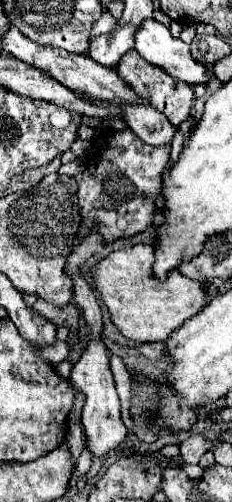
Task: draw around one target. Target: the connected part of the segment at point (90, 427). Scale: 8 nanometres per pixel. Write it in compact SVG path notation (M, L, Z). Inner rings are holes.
M92 232L92 234L88 234L80 242L80 246L76 246L74 254L68 260L68 272L72 274L72 280L74 280L76 306L82 312L82 318L88 324L88 334L90 334L90 338L86 342L86 350L82 352L82 358L78 360L78 364L72 368L72 376L70 376L68 382L72 386L76 386L80 392L86 394L86 406L82 410L82 424L84 424L84 430L86 430L86 436L88 436L88 450L94 456L108 454L128 434L128 430L126 430L126 426L122 424L122 418L120 418L120 400L118 400L118 394L116 394L116 388L114 388L114 376L110 372L110 352L108 352L106 344L102 342L102 314L100 314L100 304L96 302L94 290L88 286L88 282L78 272L78 266L86 264L102 248L104 248L102 236L96 234L96 232Z

